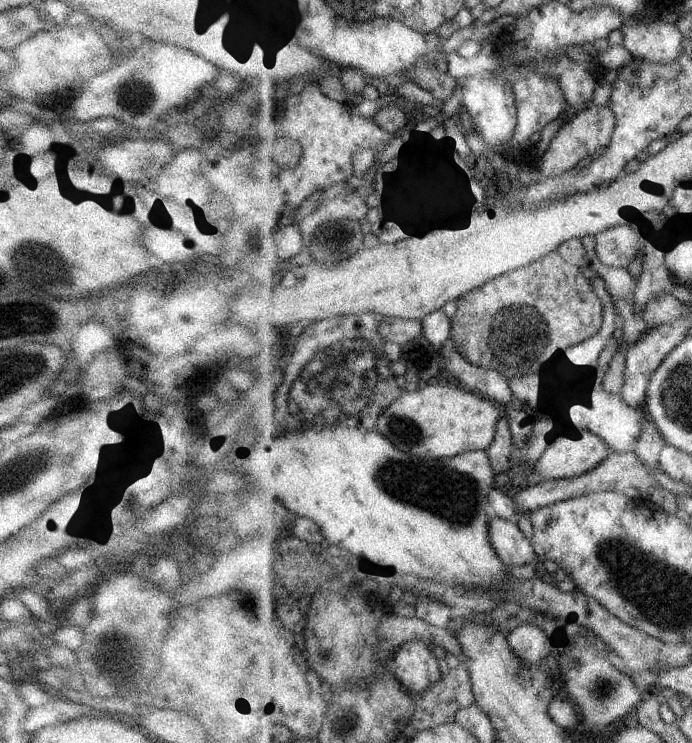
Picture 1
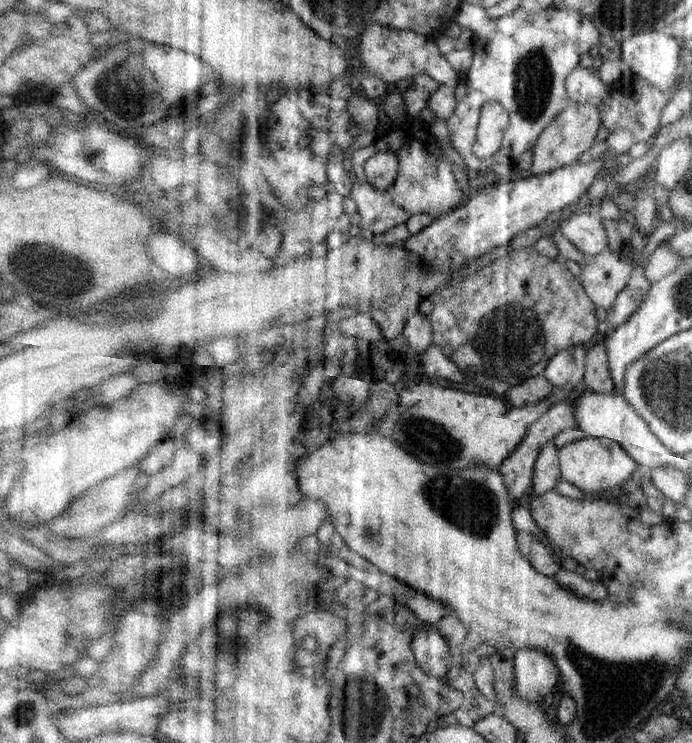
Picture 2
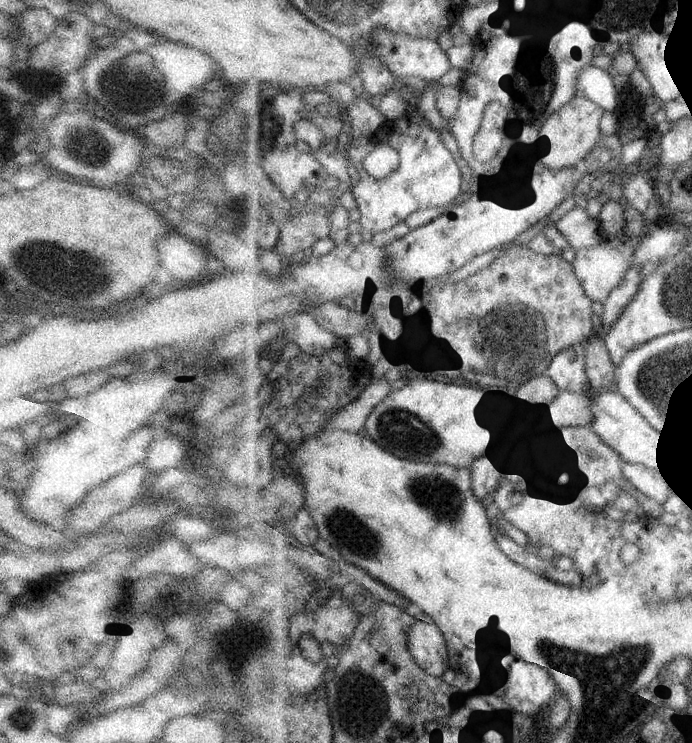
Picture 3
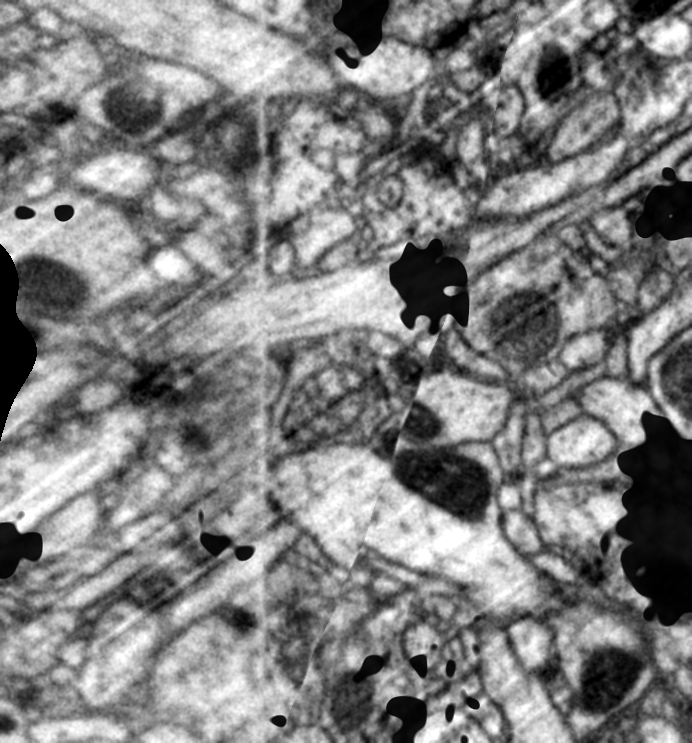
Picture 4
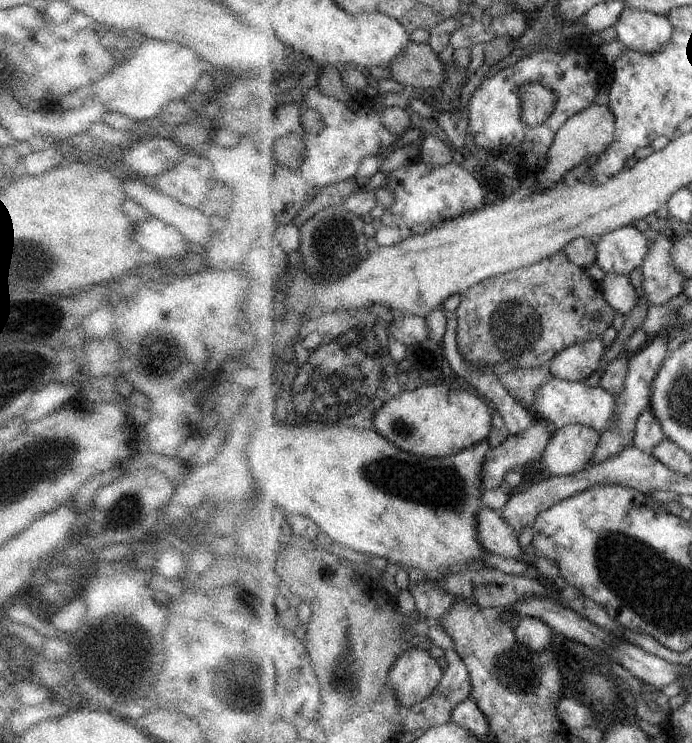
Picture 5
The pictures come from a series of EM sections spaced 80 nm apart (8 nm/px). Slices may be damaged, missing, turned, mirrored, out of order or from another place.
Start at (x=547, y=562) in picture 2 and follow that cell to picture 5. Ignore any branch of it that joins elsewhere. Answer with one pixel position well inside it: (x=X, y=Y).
(x=499, y=537)

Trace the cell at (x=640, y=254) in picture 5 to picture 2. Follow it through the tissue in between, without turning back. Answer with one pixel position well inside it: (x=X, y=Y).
(x=587, y=231)

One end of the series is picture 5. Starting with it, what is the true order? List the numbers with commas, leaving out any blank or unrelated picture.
5, 1, 4, 2, 3

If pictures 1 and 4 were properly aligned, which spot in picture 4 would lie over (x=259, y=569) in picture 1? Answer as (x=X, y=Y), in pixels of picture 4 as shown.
(x=254, y=584)

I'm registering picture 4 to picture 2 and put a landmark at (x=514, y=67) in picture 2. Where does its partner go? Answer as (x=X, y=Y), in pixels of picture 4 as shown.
(x=533, y=54)

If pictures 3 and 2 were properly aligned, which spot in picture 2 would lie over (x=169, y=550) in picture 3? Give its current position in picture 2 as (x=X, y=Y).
(x=169, y=546)

